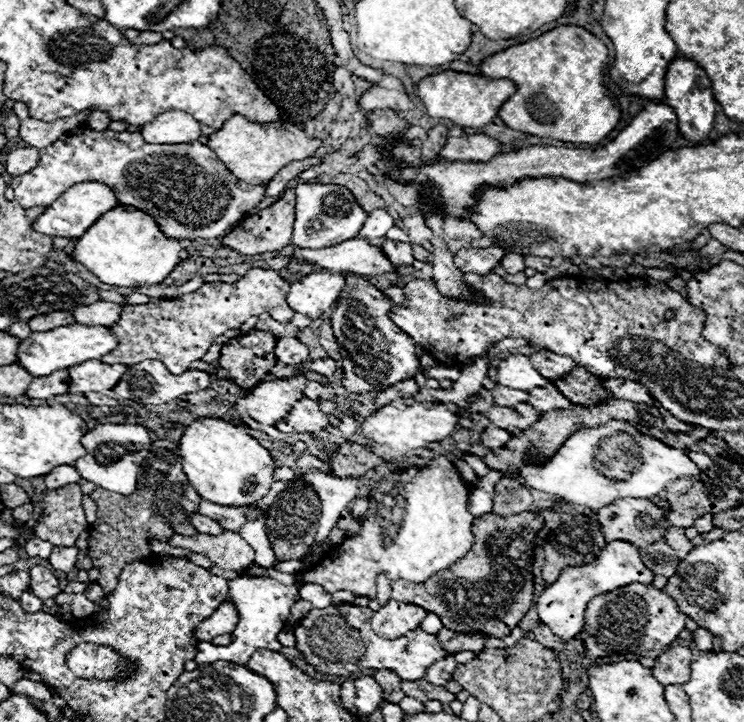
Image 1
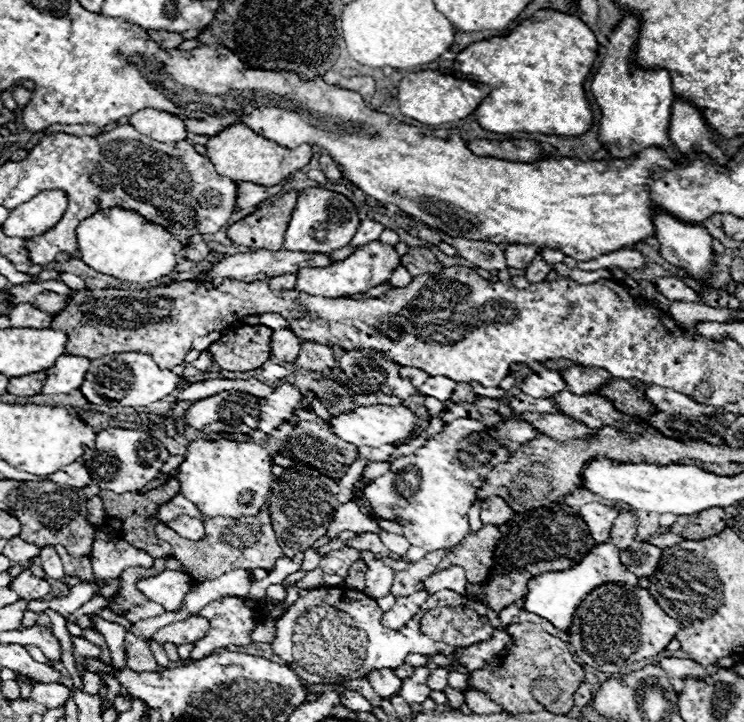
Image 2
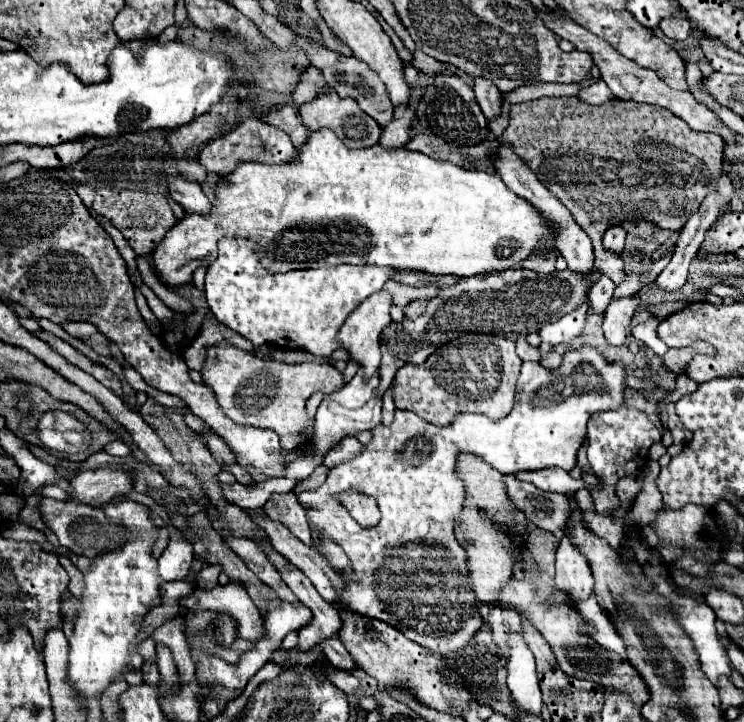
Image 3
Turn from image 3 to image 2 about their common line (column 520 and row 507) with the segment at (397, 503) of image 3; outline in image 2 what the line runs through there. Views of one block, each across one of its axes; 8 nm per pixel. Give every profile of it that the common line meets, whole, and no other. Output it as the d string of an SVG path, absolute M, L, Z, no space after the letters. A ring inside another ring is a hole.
M454 420L440 434L426 440L416 454L394 460L390 470L364 490L364 498L372 506L372 518L398 522L404 538L426 552L460 544L470 532L468 510L492 470L492 462L482 462L482 454L460 454L460 446L472 450L472 434L476 432L476 420Z

